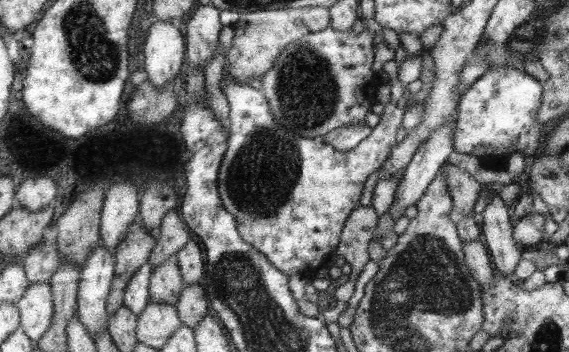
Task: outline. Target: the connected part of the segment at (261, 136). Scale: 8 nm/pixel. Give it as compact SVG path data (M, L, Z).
M229 75L229 80L229 85L225 85L224 89L221 90L230 107L230 124L227 129L227 131L229 131L228 146L224 158L222 159L219 173L219 194L222 198L222 203L226 210L231 212L231 215L234 215L234 218L238 220L242 238L253 247L258 248L263 255L266 255L267 259L269 259L275 267L279 268L279 271L283 271L287 275L305 276L305 269L307 269L307 265L309 265L309 273L316 273L318 269L328 267L329 255L335 251L335 247L337 247L337 244L340 242L340 235L345 221L347 221L349 214L361 205L357 203L357 199L359 199L361 193L363 193L363 187L365 187L367 177L369 177L377 167L381 167L381 165L384 164L384 161L391 153L391 149L396 146L395 136L402 124L403 114L405 113L403 105L390 100L389 103L384 105L384 109L382 109L383 114L381 115L379 123L371 129L370 134L353 149L341 151L333 144L325 143L318 138L303 137L279 125L278 120L274 118L270 102L266 99L265 93L261 92L259 89L254 89L247 83L239 82L239 80L234 79L233 75Z

